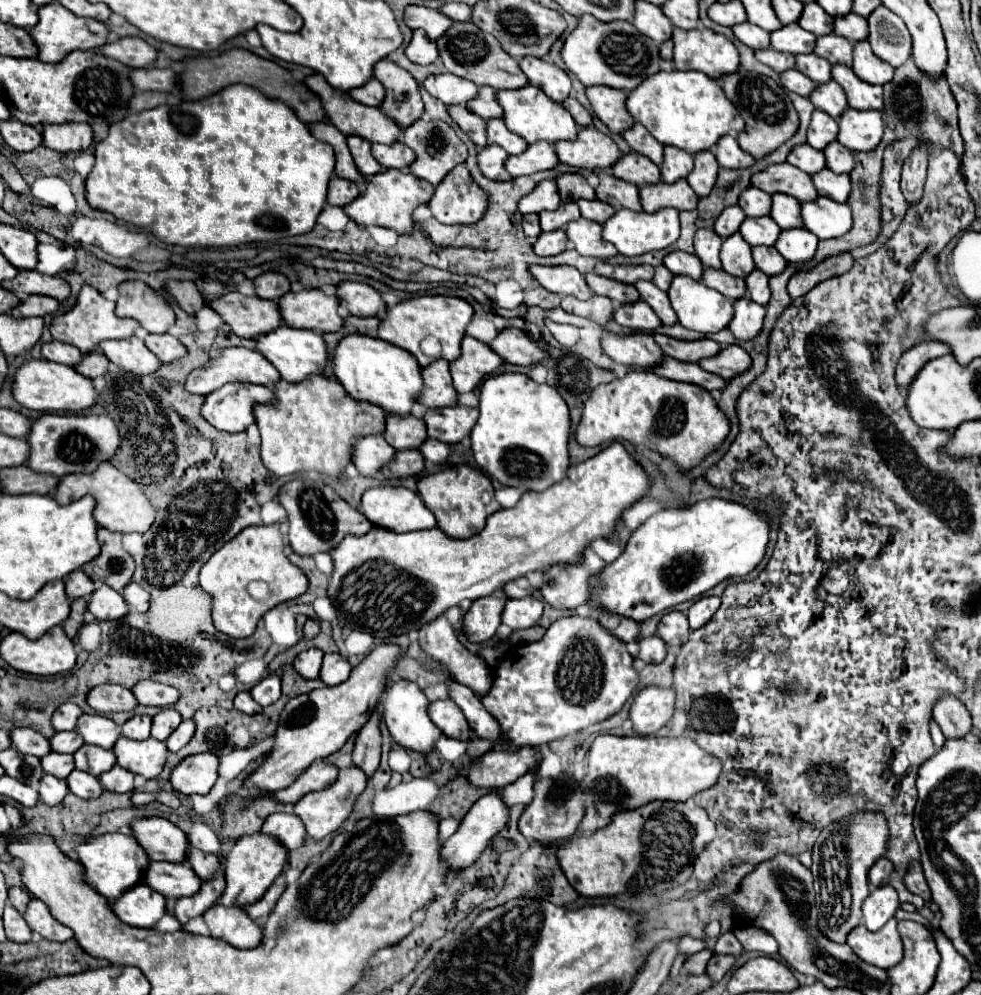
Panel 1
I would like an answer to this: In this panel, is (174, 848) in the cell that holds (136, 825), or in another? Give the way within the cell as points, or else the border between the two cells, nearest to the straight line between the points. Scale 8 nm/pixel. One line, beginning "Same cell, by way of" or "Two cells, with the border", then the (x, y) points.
Same cell, by way of (168, 848)

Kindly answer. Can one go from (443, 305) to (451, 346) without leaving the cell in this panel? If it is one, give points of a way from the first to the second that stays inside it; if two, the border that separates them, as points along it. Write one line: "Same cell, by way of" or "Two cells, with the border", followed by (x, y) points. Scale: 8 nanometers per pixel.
Same cell, by way of (452, 326)

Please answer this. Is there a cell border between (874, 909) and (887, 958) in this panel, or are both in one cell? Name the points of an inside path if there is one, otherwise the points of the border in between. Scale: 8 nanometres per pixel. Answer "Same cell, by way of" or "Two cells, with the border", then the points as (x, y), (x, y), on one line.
Two cells, with the border (862, 925), (867, 930), (869, 930), (869, 932), (878, 932), (891, 918), (894, 918)

